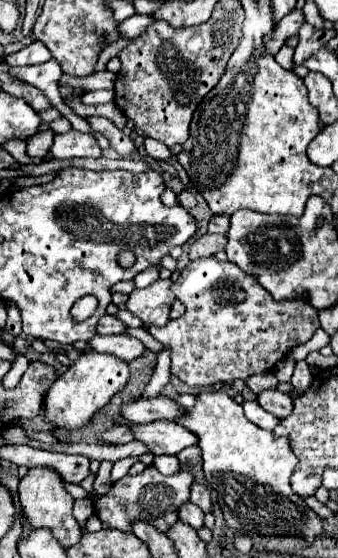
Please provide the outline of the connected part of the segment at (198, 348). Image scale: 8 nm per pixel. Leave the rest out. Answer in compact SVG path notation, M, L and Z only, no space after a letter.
M213 256L189 262L173 282L173 292L185 304L185 314L169 322L165 328L149 326L147 330L155 340L171 346L171 376L177 376L189 386L211 386L217 382L231 382L235 378L245 380L253 374L271 372L273 366L291 352L291 348L307 342L319 328L319 312L313 306L307 306L303 298L275 302L275 298L255 282L255 278L243 274L243 270L233 262L221 262Z

